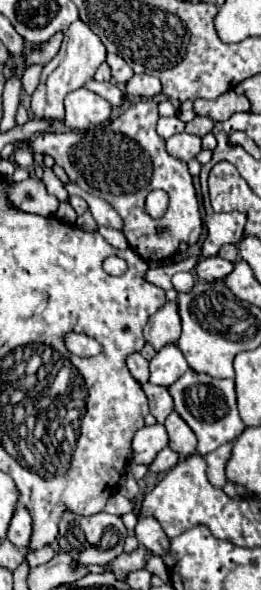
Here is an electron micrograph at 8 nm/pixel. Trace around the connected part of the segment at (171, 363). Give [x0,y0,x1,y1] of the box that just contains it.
[150,343,188,387]

